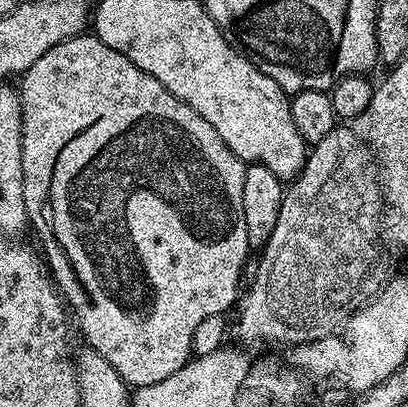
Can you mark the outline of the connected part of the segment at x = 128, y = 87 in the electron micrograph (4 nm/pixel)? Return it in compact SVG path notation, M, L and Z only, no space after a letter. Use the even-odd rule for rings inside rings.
M92 33L73 35L66 41L52 46L21 76L18 94L22 127L30 125L32 119L38 117L38 89L49 89L53 93L68 91L72 87L83 87L94 82L98 84L101 91L113 94L113 100L110 102L116 103L116 107L109 107L108 119L112 119L112 123L108 123L108 127L128 127L128 123L120 123L120 119L136 119L136 115L140 115L140 139L104 139L104 135L92 135L92 131L88 131L88 135L74 137L73 141L62 149L54 167L56 178L46 184L48 199L52 202L52 231L56 234L57 245L61 247L59 250L69 259L90 301L89 306L82 307L78 314L80 331L84 334L83 342L104 357L129 388L154 385L154 381L166 381L166 377L178 373L178 369L182 369L182 365L193 358L192 341L194 329L198 329L198 324L206 321L206 317L224 315L236 299L236 293L240 289L240 274L243 273L244 262L250 254L246 237L246 217L242 217L242 177L246 164L224 144L222 137L218 137L210 121L194 113L190 105L186 105L178 97L170 94L157 79L150 77L150 73L138 69L134 61L130 61L117 50L110 49Z

